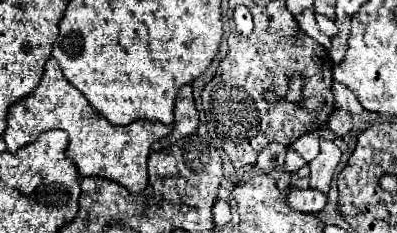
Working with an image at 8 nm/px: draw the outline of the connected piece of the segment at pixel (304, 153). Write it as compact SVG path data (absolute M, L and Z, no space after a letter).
M319 128L305 132L301 138L297 138L291 146L291 150L295 150L301 158L305 158L307 162L311 162L317 154L319 154Z

